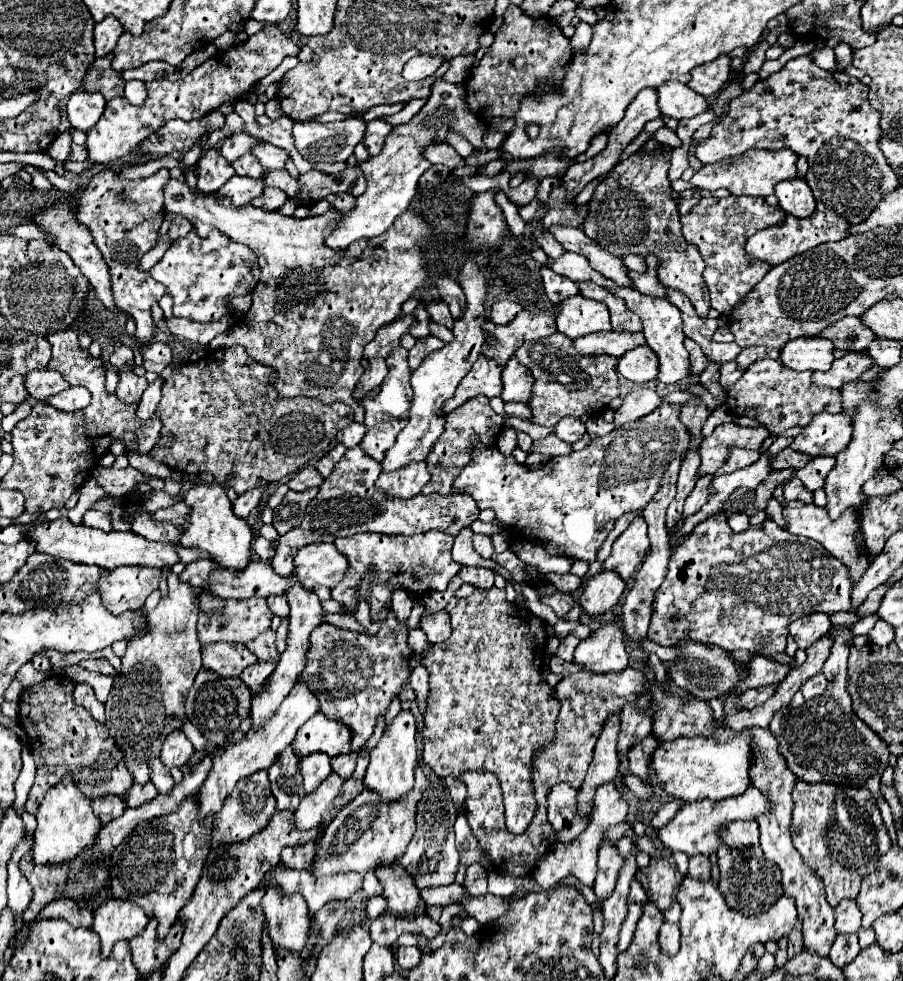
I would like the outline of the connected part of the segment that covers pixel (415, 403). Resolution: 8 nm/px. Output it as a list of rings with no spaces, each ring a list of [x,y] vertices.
[[[466,262],[458,272],[458,284],[464,290],[466,306],[462,310],[462,316],[458,320],[454,320],[454,328],[452,328],[454,340],[448,342],[442,350],[428,354],[422,360],[422,364],[412,372],[410,386],[414,390],[414,398],[412,398],[412,406],[410,406],[410,412],[408,412],[408,424],[396,436],[396,444],[386,452],[386,458],[382,460],[382,468],[386,472],[404,468],[412,460],[426,460],[430,448],[434,446],[434,442],[444,432],[444,416],[438,416],[438,412],[440,412],[442,404],[454,396],[456,386],[470,372],[470,368],[476,362],[480,348],[484,344],[482,324],[486,322],[486,308],[484,308],[486,278],[484,278],[480,266],[474,264],[474,262]]]

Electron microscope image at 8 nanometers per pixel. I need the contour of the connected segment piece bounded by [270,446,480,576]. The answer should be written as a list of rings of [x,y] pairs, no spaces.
[[[360,446],[346,450],[342,460],[334,466],[332,474],[324,478],[320,492],[308,504],[308,512],[302,524],[284,536],[280,536],[276,546],[276,556],[272,558],[272,570],[280,576],[292,576],[292,560],[298,548],[318,542],[332,543],[340,536],[354,536],[358,532],[378,532],[378,534],[404,534],[412,536],[436,528],[450,536],[456,536],[462,528],[470,526],[480,514],[476,502],[468,494],[418,494],[408,500],[396,500],[386,492],[376,490],[374,470],[380,470],[380,464],[370,456],[364,456]]]

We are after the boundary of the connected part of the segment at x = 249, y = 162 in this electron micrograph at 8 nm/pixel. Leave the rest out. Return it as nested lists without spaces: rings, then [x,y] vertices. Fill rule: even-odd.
[[[252,154],[240,156],[240,160],[234,160],[232,166],[234,166],[234,170],[236,170],[238,176],[252,176],[252,178],[264,176],[264,168],[260,166],[260,162]]]

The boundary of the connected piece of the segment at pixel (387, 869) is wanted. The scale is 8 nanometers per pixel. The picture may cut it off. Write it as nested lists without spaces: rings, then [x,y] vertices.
[[[378,864],[374,870],[376,878],[384,886],[384,898],[388,900],[388,912],[394,916],[408,916],[416,912],[420,892],[412,882],[412,876],[396,864]]]

